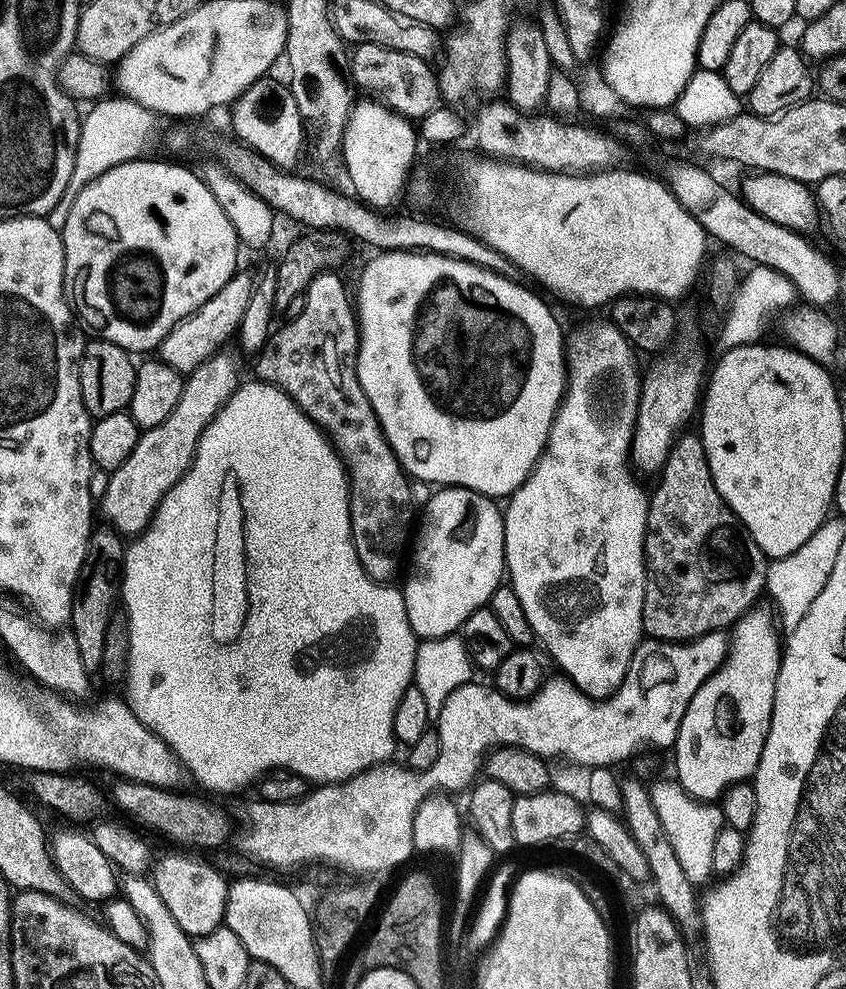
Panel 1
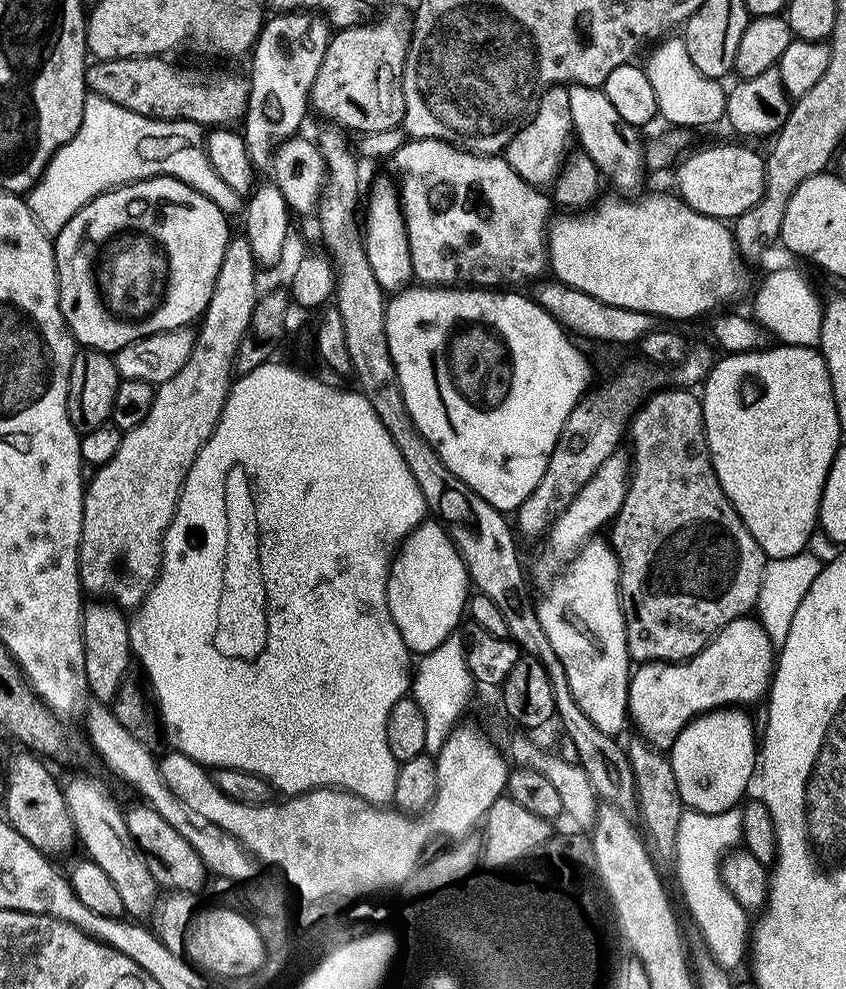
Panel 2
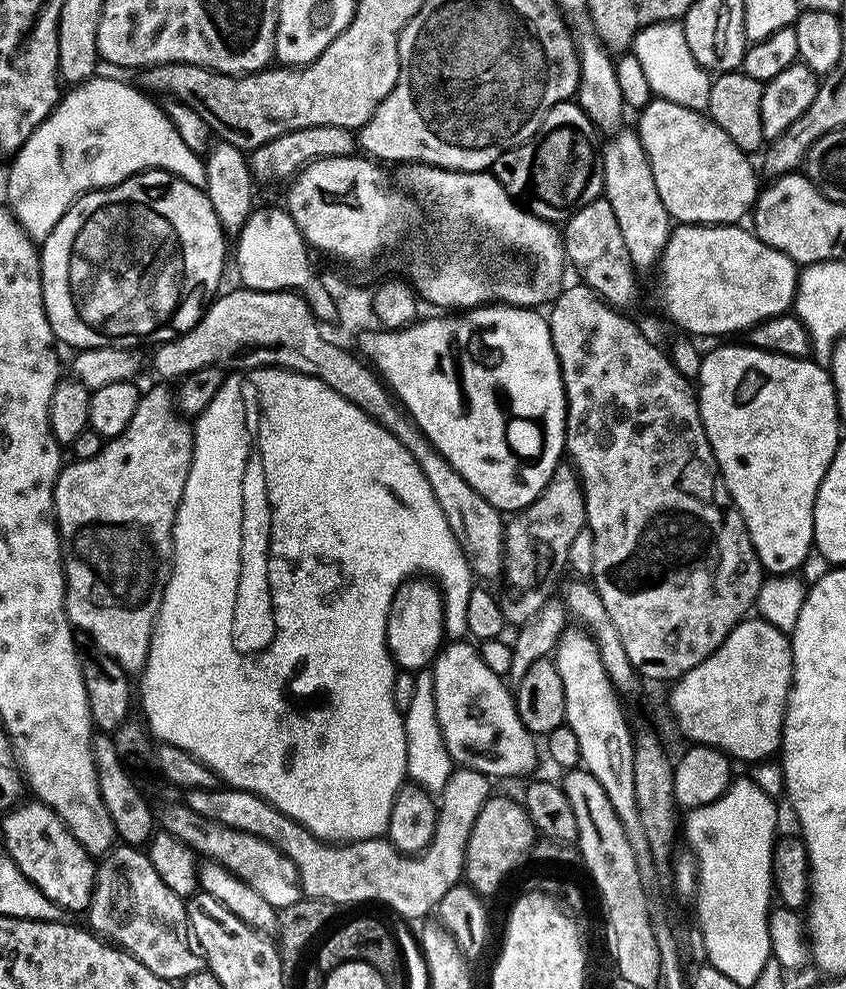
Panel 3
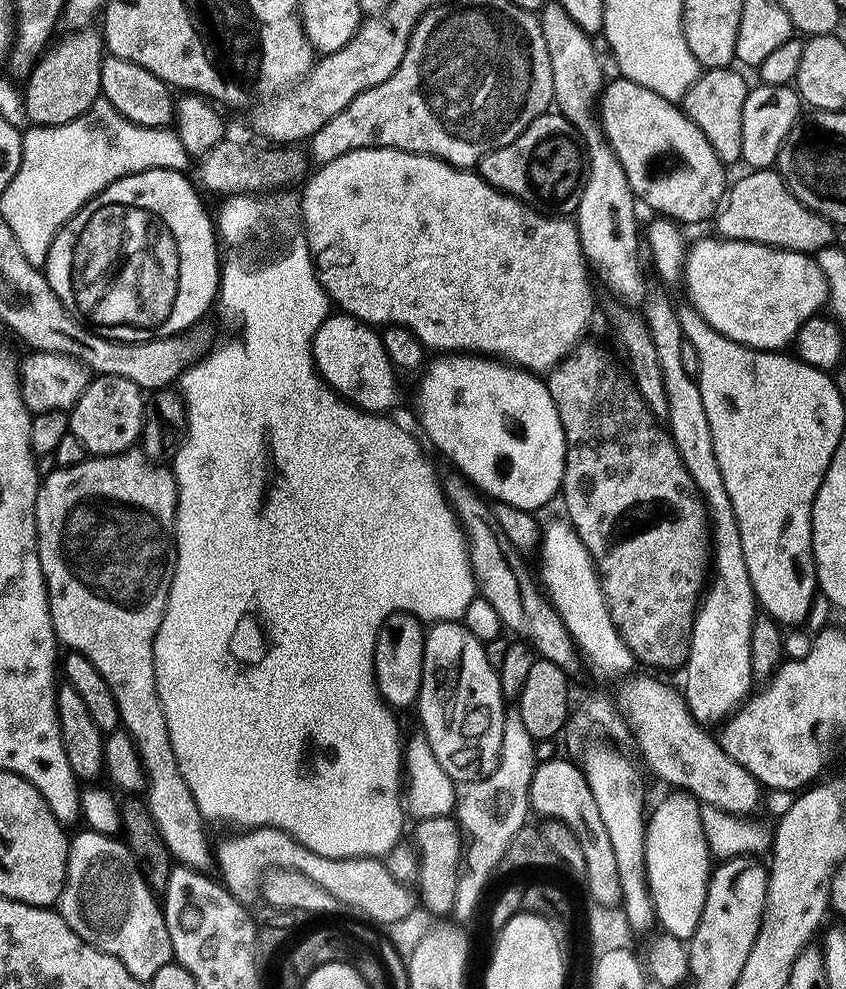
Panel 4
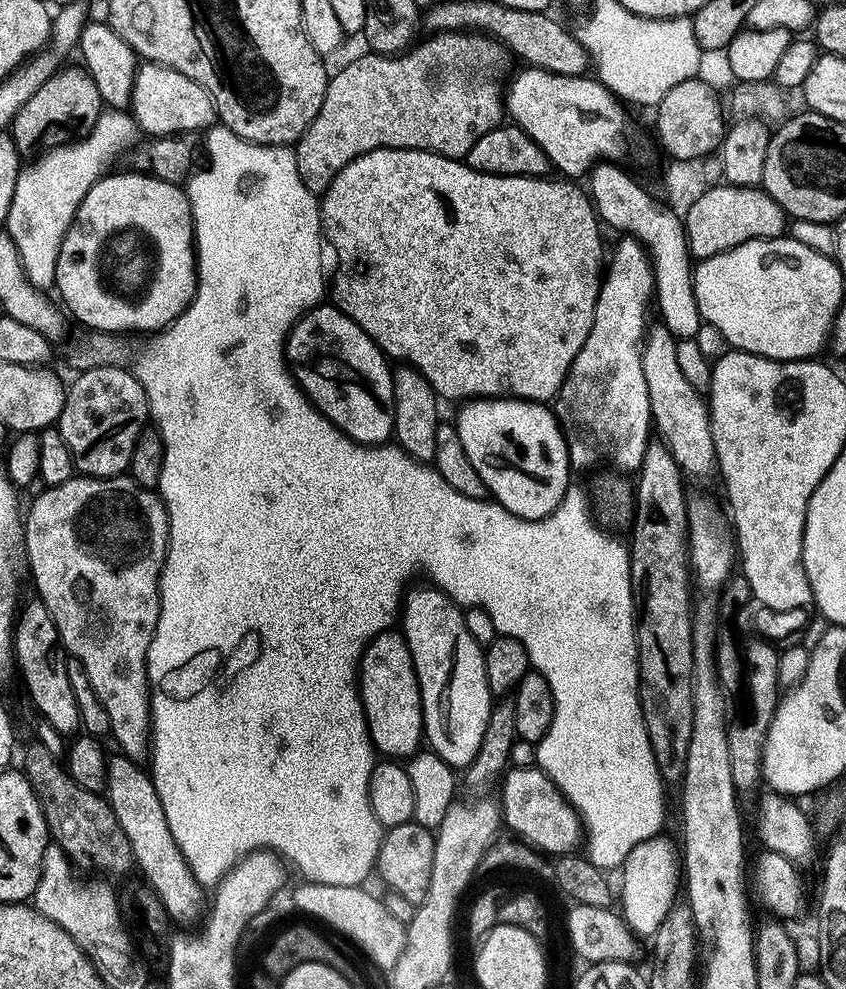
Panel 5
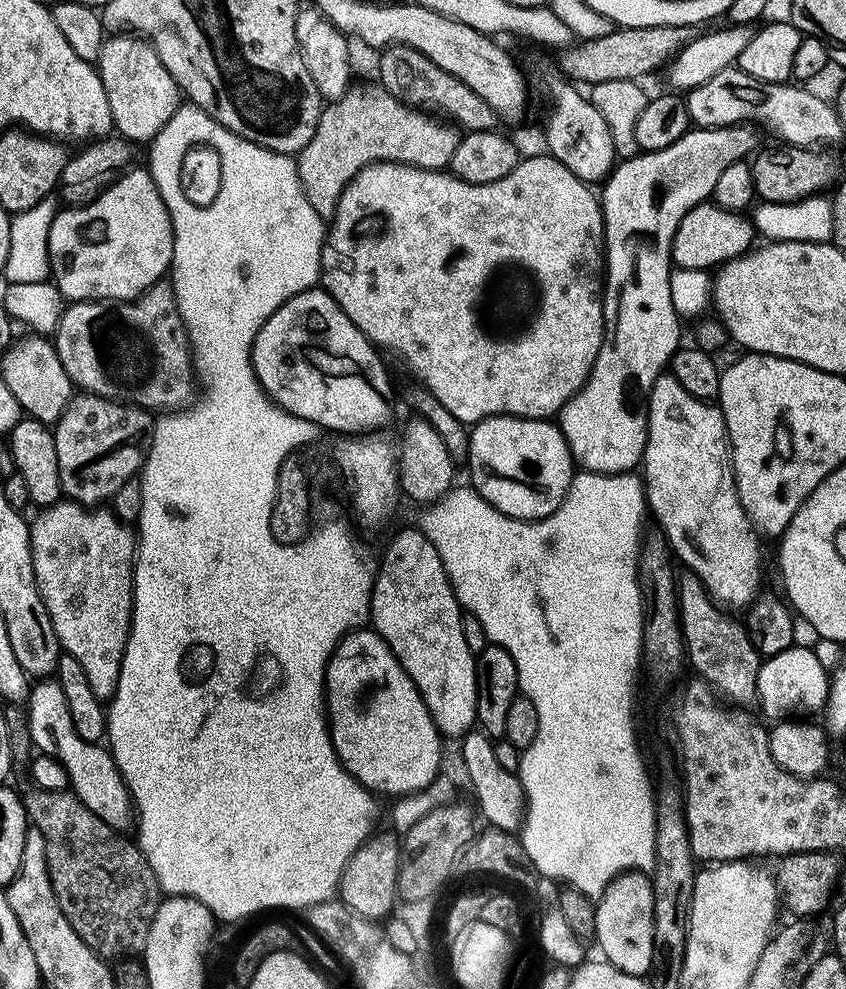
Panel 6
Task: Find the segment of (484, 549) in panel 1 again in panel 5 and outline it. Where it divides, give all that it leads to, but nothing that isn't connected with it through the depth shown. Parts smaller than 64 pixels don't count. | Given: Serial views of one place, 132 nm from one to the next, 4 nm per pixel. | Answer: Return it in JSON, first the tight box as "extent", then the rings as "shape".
{"extent":[358,631,424,758],"shape":[[[399,631],[379,632],[364,645],[358,669],[360,701],[368,723],[373,749],[388,758],[411,758],[421,747],[424,735],[424,707],[420,701],[420,683],[408,644]]]}

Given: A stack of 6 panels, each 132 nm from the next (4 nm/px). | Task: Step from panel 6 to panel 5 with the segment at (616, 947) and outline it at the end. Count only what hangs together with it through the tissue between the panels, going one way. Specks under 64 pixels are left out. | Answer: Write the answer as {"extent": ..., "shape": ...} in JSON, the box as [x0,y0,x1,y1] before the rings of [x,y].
{"extent":[618,836,682,938],"shape":[[[651,836],[646,842],[638,842],[638,846],[634,846],[634,850],[630,850],[624,859],[619,873],[618,912],[640,938],[652,938],[655,935],[668,911],[677,903],[676,891],[682,888],[682,860],[677,845],[675,848],[666,836]]]}

